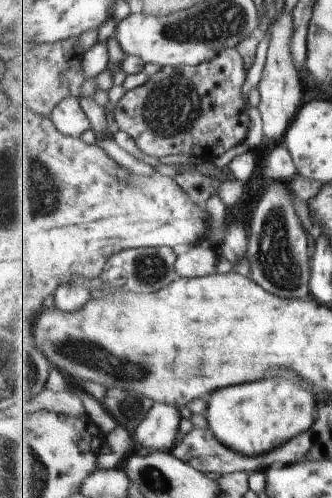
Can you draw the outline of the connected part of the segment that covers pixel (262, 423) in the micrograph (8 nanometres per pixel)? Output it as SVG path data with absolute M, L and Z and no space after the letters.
M242 382L220 388L207 400L205 417L214 436L228 448L258 456L276 450L289 443L314 424L314 394L296 392L294 386L276 390L274 382Z

